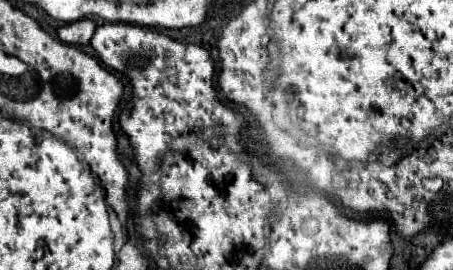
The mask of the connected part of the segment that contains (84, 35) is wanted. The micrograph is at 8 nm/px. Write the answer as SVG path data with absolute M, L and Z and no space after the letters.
M89 18L81 20L81 22L65 24L57 30L61 42L67 42L67 44L89 44L93 32L95 32L95 22Z

